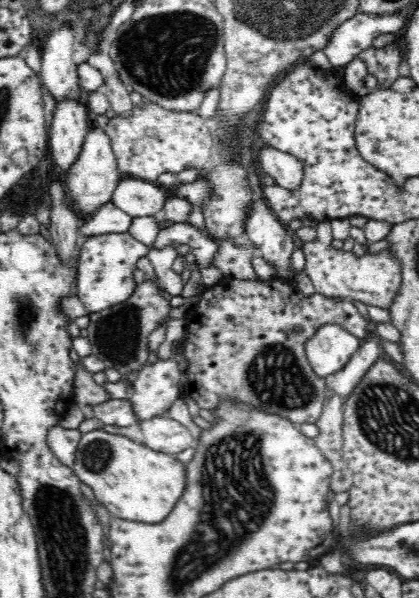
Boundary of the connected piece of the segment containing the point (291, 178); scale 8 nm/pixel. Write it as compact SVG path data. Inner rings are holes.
M269 146L261 151L257 163L261 165L262 173L273 177L280 187L288 191L300 189L305 169L297 157Z

